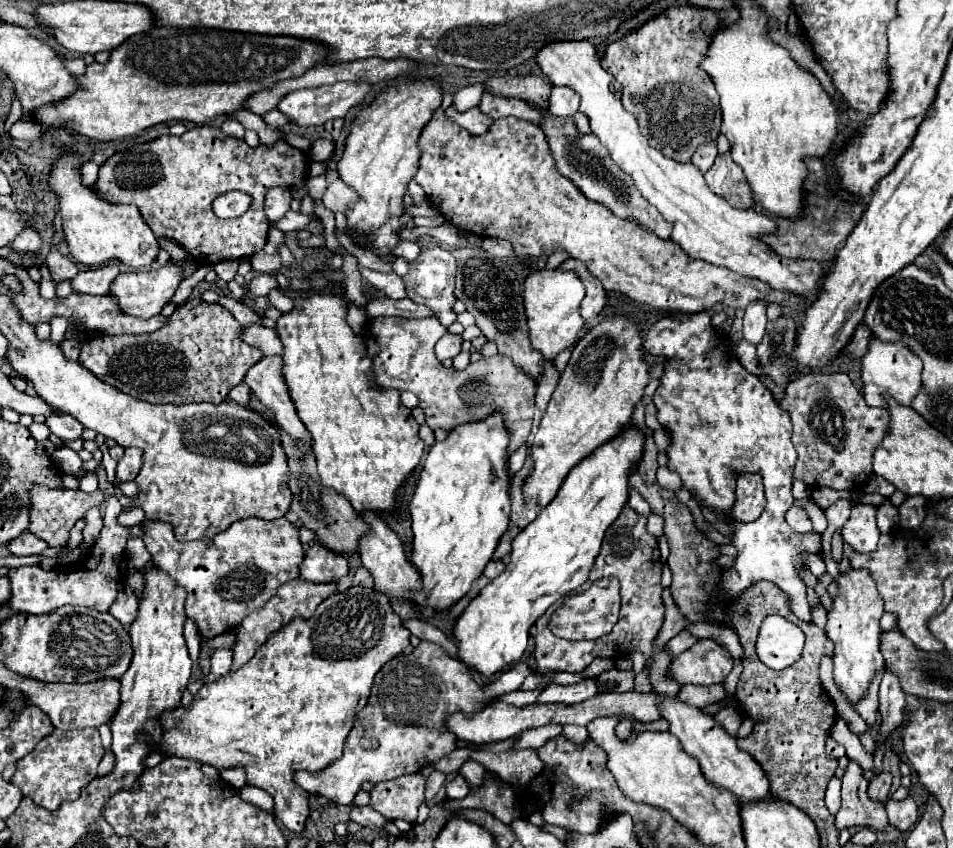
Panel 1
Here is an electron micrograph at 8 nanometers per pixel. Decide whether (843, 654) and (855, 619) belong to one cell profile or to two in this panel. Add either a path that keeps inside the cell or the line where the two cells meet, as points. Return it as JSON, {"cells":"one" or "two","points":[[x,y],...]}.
{"cells":"one","points":[[850,637]]}

